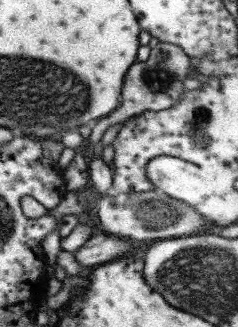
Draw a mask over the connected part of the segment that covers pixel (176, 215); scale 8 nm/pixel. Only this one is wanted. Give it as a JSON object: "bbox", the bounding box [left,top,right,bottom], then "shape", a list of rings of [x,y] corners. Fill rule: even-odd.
{"bbox":[93,191,217,243],"shape":[[[161,191],[101,196],[95,199],[93,205],[95,205],[99,223],[101,223],[105,234],[119,237],[119,239],[141,243],[217,231],[215,225],[204,218],[192,205],[162,194]],[[131,217],[137,219],[137,223],[133,221],[133,225],[137,225],[137,227],[131,227]]]}

